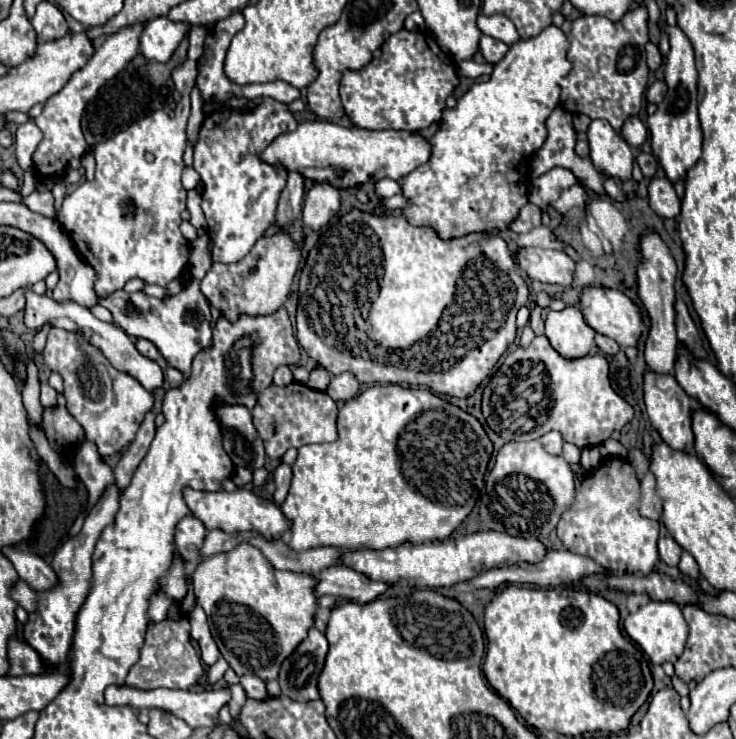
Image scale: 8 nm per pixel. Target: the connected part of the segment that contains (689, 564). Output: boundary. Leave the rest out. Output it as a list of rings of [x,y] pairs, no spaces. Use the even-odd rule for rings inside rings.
[[[684,552],[684,554],[682,554],[678,568],[680,568],[682,574],[686,574],[686,576],[690,576],[690,578],[696,578],[696,576],[698,576],[698,564],[696,564],[696,560],[692,558],[690,552]]]

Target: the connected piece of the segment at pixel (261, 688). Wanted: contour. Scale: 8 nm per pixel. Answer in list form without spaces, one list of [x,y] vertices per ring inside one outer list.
[[[242,676],[240,684],[242,684],[242,688],[244,688],[248,698],[252,698],[252,700],[266,700],[268,698],[266,684],[260,678],[256,678],[256,676]]]

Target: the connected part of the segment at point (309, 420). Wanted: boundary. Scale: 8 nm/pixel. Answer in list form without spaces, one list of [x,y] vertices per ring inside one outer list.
[[[292,382],[290,386],[270,384],[266,390],[260,390],[258,402],[252,410],[254,426],[270,458],[282,458],[284,452],[292,446],[300,448],[312,442],[334,442],[338,438],[336,416],[338,416],[336,402],[326,392],[312,390],[298,382]]]

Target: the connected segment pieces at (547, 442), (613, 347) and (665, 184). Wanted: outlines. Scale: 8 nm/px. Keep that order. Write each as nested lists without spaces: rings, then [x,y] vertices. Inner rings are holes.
[[[548,432],[548,434],[544,434],[542,438],[540,438],[540,442],[542,442],[542,446],[544,446],[544,450],[546,452],[550,452],[550,454],[562,454],[562,436],[560,436],[560,432]]]
[[[596,334],[596,344],[598,344],[600,352],[606,354],[606,356],[614,356],[614,354],[620,350],[620,346],[618,346],[612,338],[606,338],[606,336],[602,336],[602,334]]]
[[[654,178],[648,186],[650,208],[660,218],[676,218],[680,214],[680,198],[674,192],[674,186],[666,178]]]

